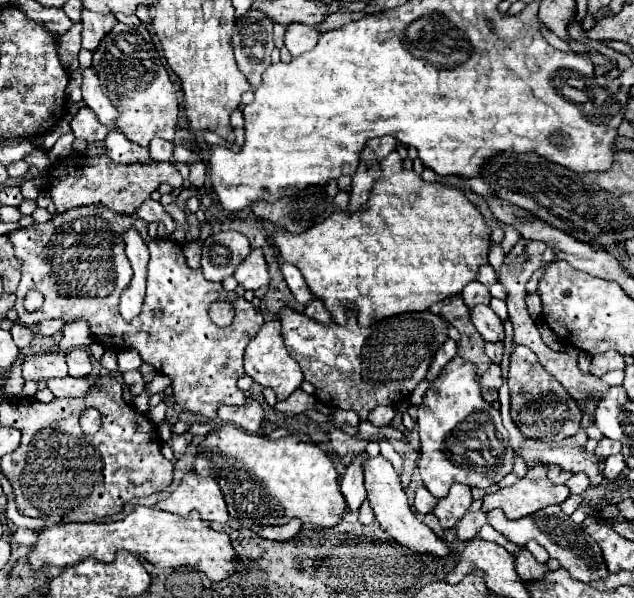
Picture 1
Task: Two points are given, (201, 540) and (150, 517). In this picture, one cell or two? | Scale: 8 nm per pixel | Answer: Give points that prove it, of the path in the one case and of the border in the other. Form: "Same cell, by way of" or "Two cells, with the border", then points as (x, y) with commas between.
Same cell, by way of (175, 532)

